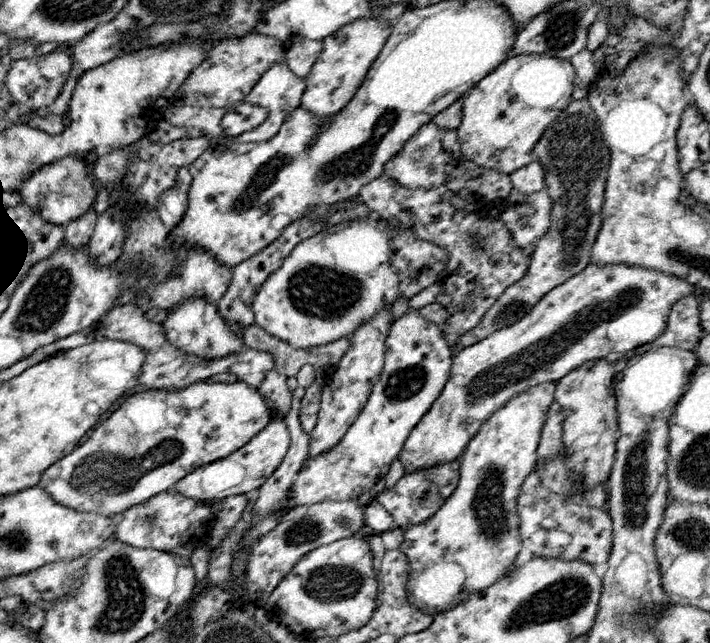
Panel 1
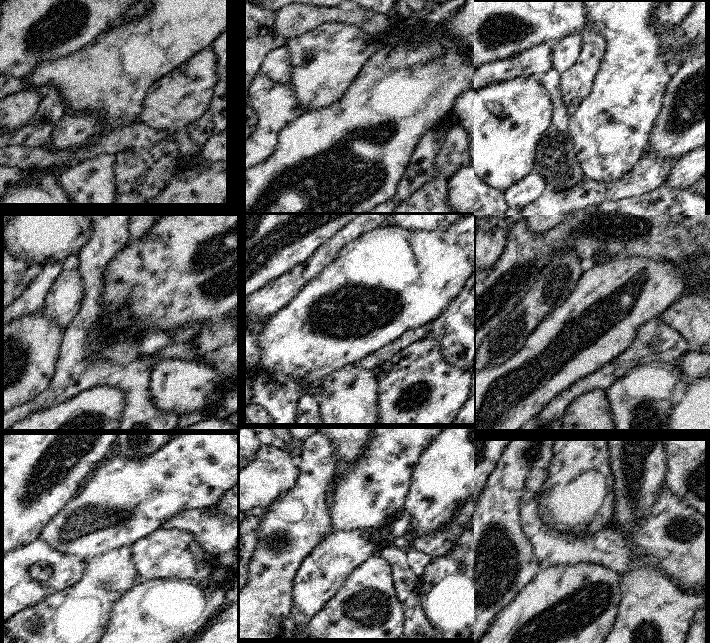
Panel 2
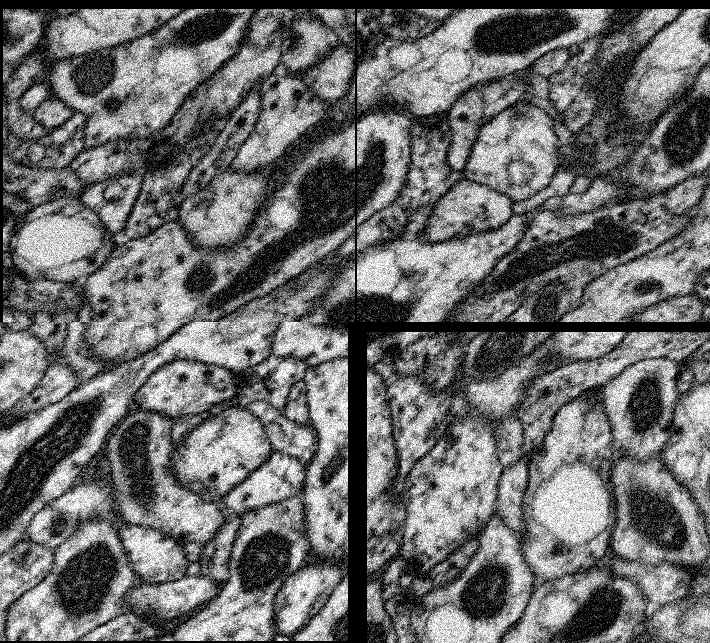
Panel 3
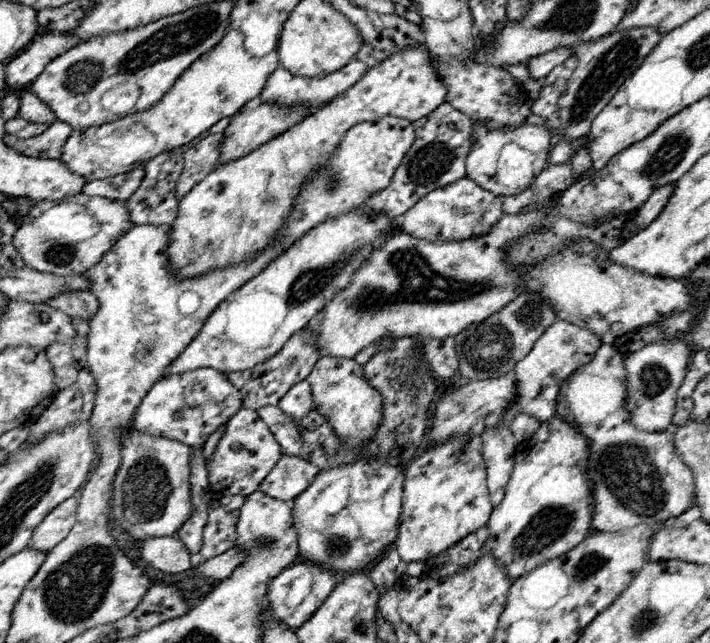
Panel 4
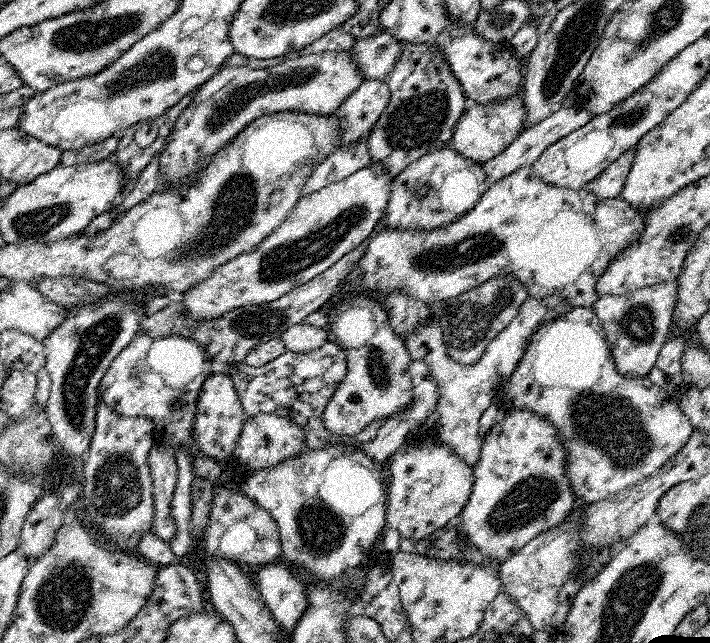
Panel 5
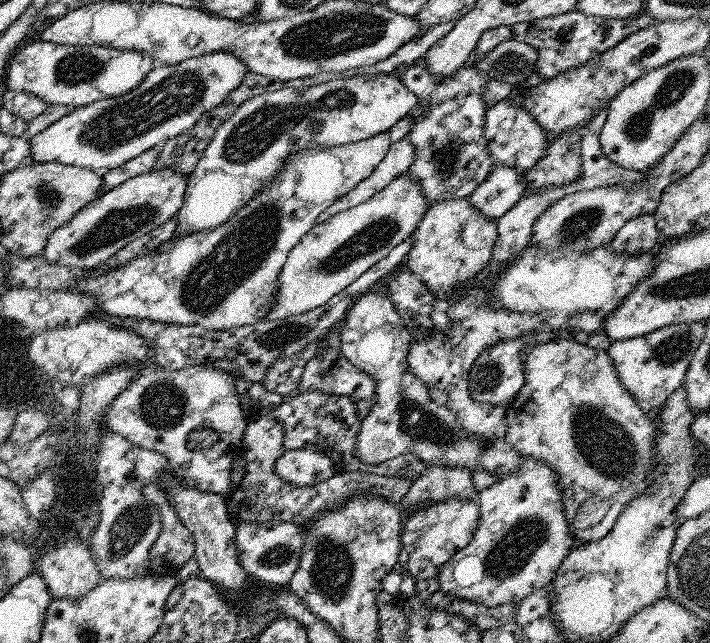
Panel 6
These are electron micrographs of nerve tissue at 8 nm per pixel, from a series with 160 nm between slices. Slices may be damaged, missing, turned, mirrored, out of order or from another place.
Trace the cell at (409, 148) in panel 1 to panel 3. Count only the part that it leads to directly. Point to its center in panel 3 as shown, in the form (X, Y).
(472, 108)

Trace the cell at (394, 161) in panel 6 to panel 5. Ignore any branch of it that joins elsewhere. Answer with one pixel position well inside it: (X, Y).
(342, 163)

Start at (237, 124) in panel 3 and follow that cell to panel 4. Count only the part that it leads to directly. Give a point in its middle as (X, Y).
(201, 159)

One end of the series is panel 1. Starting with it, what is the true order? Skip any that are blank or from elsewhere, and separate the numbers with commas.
1, 2, 3, 4, 5, 6

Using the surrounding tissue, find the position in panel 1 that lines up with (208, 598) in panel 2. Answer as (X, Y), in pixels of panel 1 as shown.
(186, 567)

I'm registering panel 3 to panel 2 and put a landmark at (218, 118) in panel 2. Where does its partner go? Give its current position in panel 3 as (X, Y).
(242, 134)

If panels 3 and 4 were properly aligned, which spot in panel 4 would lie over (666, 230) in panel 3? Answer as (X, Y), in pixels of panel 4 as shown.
(655, 217)

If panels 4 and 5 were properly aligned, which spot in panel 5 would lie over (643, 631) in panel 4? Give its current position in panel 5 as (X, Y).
(644, 593)

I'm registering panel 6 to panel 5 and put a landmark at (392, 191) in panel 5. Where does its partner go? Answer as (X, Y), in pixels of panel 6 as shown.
(410, 223)

